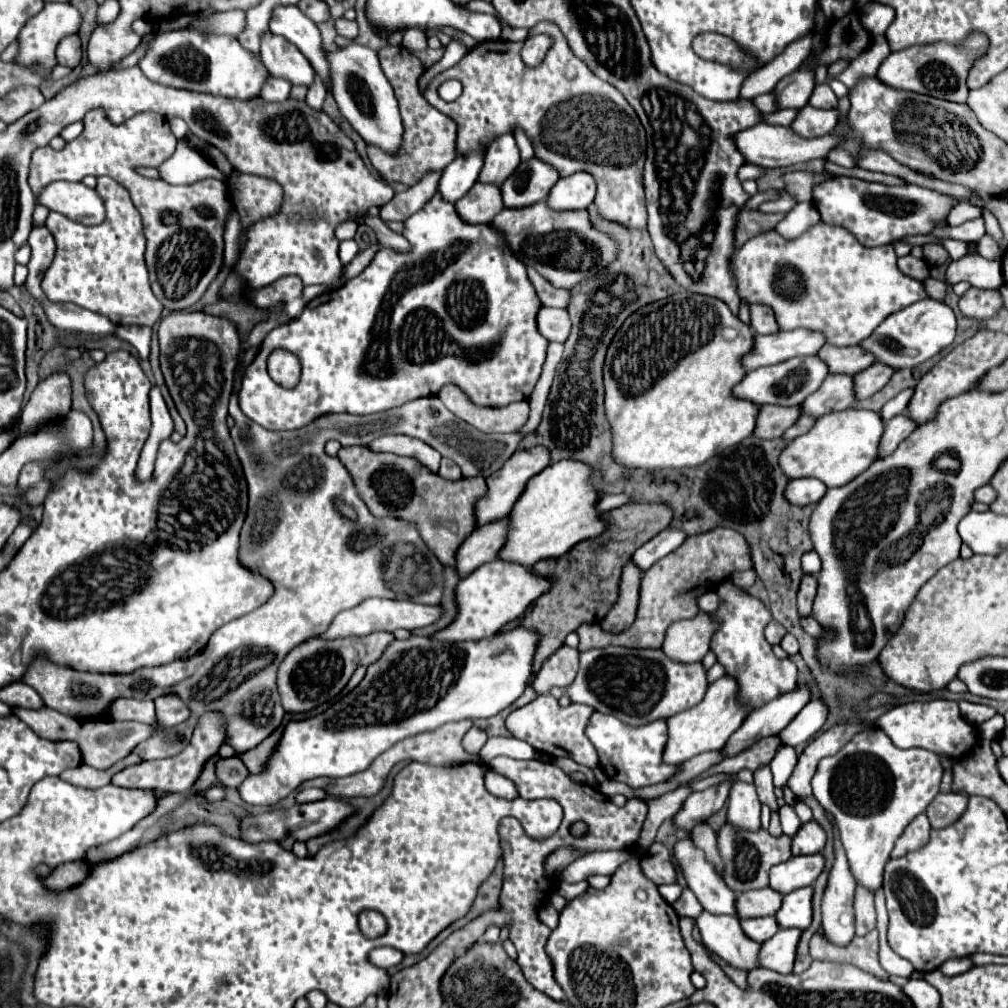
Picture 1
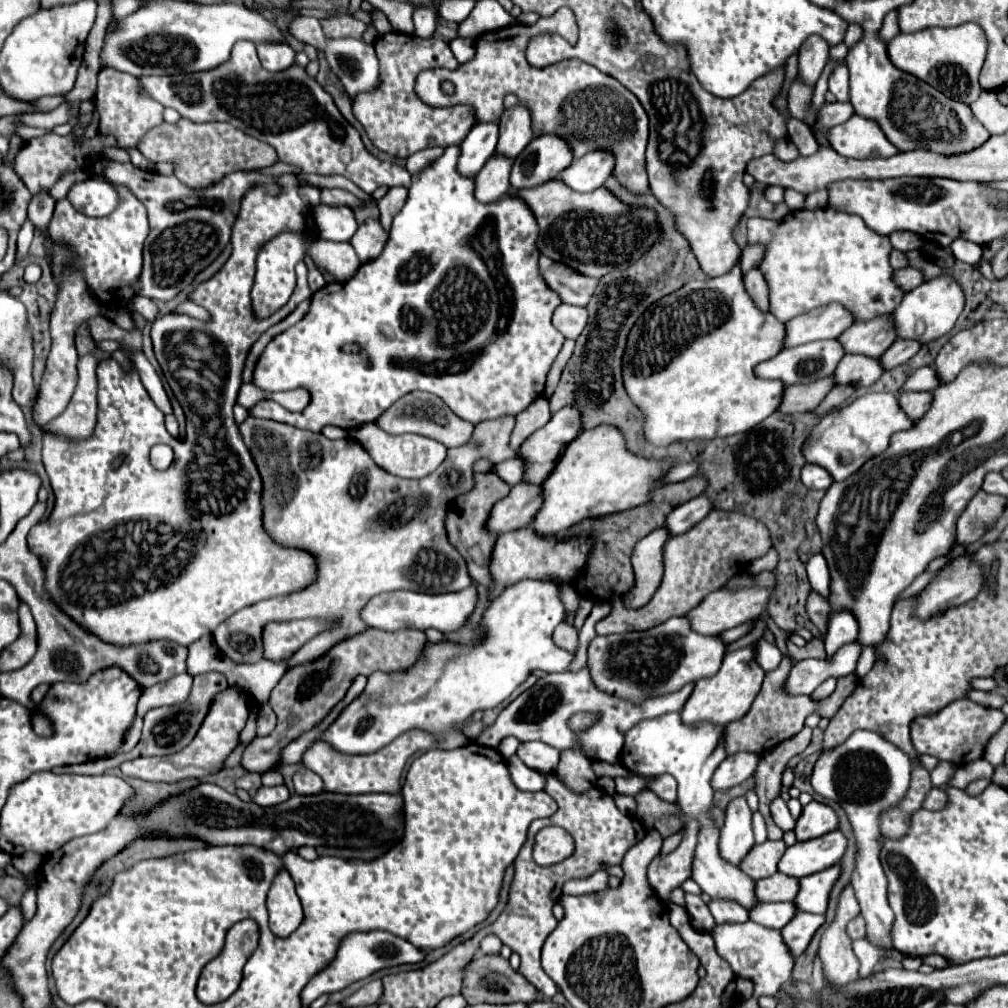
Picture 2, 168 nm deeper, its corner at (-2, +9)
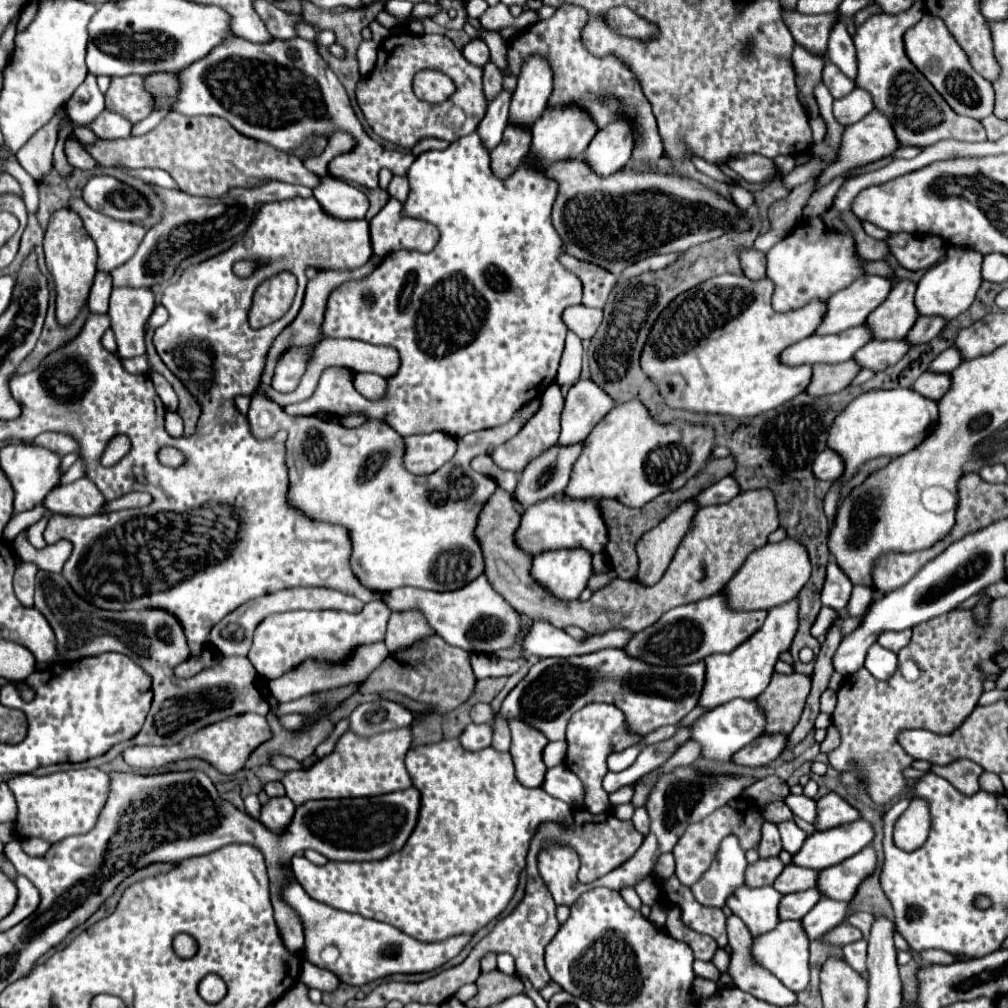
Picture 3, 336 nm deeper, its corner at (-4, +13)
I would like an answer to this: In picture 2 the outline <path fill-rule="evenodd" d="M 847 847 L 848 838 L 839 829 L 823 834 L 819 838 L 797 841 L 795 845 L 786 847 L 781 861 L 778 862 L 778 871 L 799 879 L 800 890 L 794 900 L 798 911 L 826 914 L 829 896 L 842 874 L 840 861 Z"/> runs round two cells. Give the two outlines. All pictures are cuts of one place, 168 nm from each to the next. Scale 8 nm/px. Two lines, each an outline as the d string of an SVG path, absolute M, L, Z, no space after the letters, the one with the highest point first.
M839 829L823 834L823 836L819 836L819 838L797 841L795 845L786 847L781 861L778 862L778 871L797 879L804 878L810 874L816 874L821 872L821 870L830 868L830 866L834 864L840 863L847 847L848 838L845 837L845 834L840 832Z
M834 864L816 874L799 879L800 890L794 900L798 911L826 914L829 896L842 874L842 865Z

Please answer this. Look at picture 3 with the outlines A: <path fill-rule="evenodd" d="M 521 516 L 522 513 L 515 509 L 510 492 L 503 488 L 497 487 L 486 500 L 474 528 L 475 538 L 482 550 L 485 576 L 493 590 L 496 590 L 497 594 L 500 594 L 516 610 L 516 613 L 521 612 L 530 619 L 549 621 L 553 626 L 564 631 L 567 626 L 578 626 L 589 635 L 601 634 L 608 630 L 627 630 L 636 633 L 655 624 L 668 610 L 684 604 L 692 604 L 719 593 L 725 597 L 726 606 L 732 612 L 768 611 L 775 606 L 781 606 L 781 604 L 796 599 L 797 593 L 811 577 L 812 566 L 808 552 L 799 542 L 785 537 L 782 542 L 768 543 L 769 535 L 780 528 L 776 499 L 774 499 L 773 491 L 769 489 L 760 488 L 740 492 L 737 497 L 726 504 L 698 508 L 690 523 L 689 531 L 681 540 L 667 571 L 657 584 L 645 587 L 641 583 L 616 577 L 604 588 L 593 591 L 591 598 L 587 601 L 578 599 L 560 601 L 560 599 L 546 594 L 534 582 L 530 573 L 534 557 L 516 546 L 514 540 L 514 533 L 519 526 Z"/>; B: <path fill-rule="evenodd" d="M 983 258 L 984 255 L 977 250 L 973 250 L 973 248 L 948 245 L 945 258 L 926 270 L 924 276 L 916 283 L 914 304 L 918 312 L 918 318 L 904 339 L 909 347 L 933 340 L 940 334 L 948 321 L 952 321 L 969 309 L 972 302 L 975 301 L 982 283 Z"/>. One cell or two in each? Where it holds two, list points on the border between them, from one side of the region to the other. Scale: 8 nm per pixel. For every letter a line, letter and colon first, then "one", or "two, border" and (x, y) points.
A: two, border (768, 543), (756, 549), (740, 565), (721, 588), (720, 593)
B: two, border (918, 317), (940, 316), (947, 321)

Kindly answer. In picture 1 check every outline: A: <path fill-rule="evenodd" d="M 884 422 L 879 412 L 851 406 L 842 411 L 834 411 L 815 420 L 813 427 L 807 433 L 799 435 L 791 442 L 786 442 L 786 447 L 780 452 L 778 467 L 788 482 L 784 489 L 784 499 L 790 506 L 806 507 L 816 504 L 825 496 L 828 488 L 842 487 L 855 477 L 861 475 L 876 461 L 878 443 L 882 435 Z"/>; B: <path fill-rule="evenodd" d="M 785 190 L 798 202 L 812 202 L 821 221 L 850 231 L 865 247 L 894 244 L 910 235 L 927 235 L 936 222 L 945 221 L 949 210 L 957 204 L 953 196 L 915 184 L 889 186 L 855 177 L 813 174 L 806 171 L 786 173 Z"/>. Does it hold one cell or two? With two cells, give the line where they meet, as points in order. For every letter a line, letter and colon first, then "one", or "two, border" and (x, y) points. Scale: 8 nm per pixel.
A: two, border (788, 480), (799, 477), (813, 477), (828, 487)
B: two, border (829, 175), (811, 188), (812, 201)

